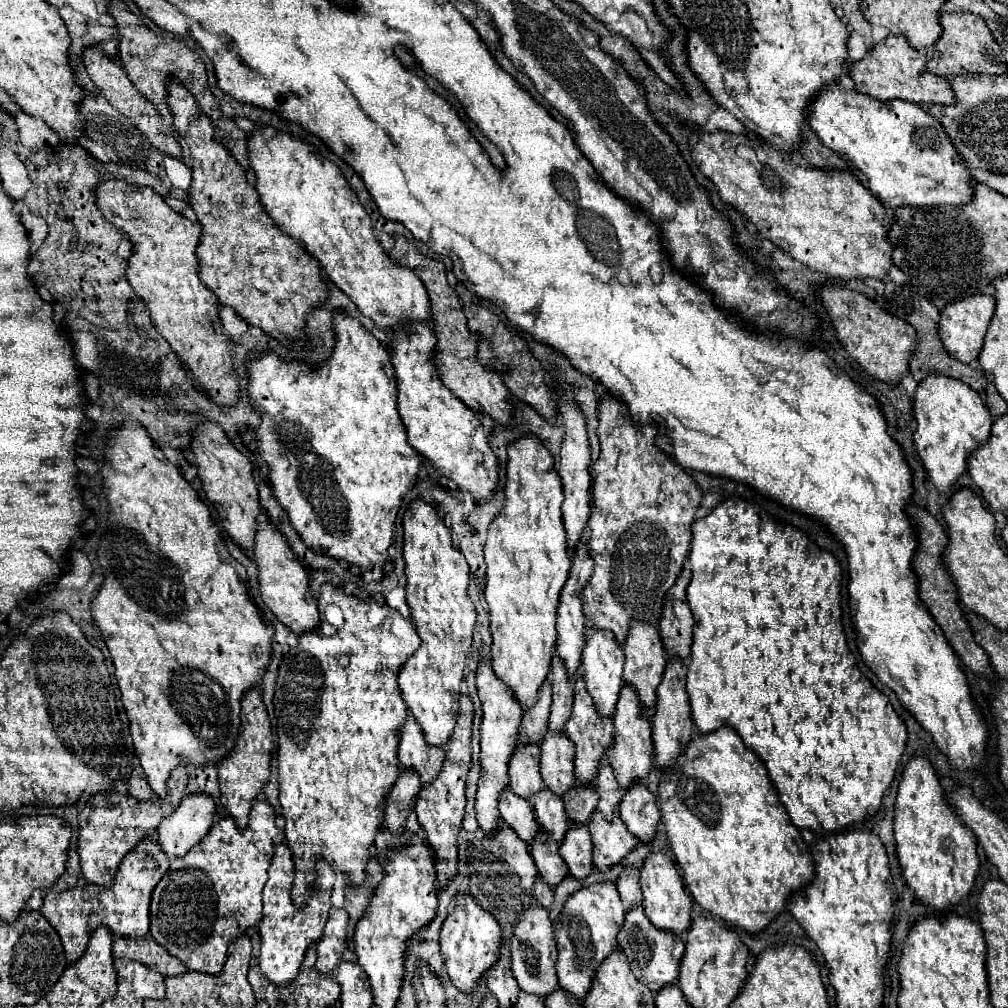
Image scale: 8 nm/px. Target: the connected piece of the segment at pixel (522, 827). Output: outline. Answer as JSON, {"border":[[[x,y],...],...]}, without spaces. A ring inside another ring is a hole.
{"border":[[[508,787],[508,789],[504,789],[504,793],[500,797],[498,809],[500,809],[500,817],[504,819],[504,823],[510,825],[522,841],[532,843],[534,835],[538,833],[538,823],[534,819],[528,799],[514,795],[514,791]]]}

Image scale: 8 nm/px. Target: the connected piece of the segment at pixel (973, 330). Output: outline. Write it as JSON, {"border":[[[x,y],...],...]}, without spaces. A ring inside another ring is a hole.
{"border":[[[974,295],[968,297],[964,301],[956,301],[956,303],[948,303],[944,307],[944,311],[940,313],[940,339],[948,351],[950,357],[962,361],[962,363],[972,363],[978,359],[980,349],[984,345],[984,335],[986,329],[992,321],[996,309],[996,299],[992,295]]]}

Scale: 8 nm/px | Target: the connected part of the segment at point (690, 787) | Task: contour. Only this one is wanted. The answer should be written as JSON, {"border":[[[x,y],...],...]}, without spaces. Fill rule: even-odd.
{"border":[[[720,727],[708,735],[692,735],[690,743],[676,757],[674,767],[670,765],[666,775],[662,775],[658,799],[668,843],[688,891],[704,911],[728,927],[742,927],[750,933],[764,929],[786,907],[788,897],[812,881],[812,855],[800,829],[778,801],[764,763],[742,743],[732,727]]]}

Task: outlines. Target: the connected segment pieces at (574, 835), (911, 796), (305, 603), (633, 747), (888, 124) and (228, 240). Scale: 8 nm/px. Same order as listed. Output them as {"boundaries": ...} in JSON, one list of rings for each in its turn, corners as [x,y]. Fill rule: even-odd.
{"boundaries":[[[[570,821],[570,827],[560,843],[560,857],[566,861],[570,875],[574,875],[576,879],[588,877],[592,873],[592,843],[590,843],[590,833],[584,825],[572,825],[572,821]]],[[[912,757],[902,771],[894,807],[894,837],[902,875],[916,899],[942,911],[948,905],[960,903],[970,893],[980,867],[978,839],[960,823],[926,757]]],[[[262,521],[258,525],[250,553],[252,553],[252,559],[258,567],[260,593],[262,593],[262,601],[266,603],[266,607],[278,617],[278,621],[282,621],[286,627],[290,627],[296,635],[314,629],[316,623],[320,623],[320,615],[318,615],[316,603],[306,599],[308,583],[310,583],[308,571],[296,559],[292,549],[288,547],[288,541],[284,539],[284,535],[280,531],[276,531],[270,521]]],[[[624,683],[618,703],[616,703],[616,713],[614,713],[614,741],[606,753],[608,763],[614,769],[614,775],[620,783],[622,789],[630,787],[636,779],[642,779],[648,775],[650,771],[650,763],[652,763],[652,737],[650,737],[650,721],[644,719],[642,715],[642,701],[638,699],[638,693]]],[[[840,85],[826,87],[808,119],[820,141],[836,151],[852,173],[878,197],[886,209],[902,205],[936,207],[966,205],[974,195],[974,181],[946,129],[920,105],[894,99],[878,101]]],[[[168,79],[166,87],[168,109],[192,163],[188,203],[202,225],[200,243],[196,247],[202,283],[248,325],[260,327],[272,337],[278,337],[278,331],[284,335],[302,333],[308,309],[326,299],[320,263],[298,239],[276,229],[274,221],[262,211],[258,193],[254,185],[248,183],[244,167],[232,159],[226,147],[214,141],[210,125],[202,127],[200,107],[180,79]]]]}

